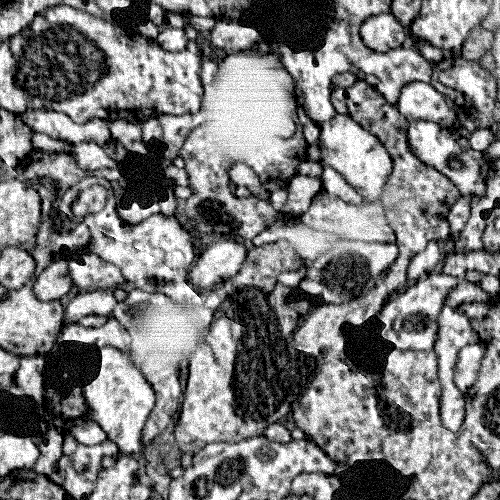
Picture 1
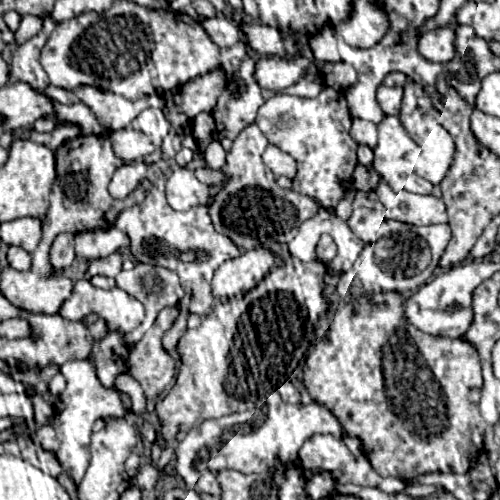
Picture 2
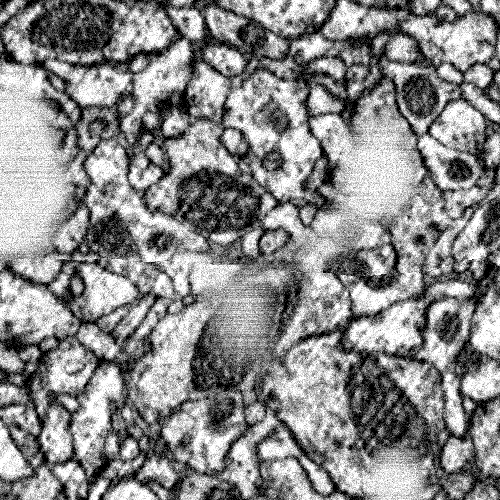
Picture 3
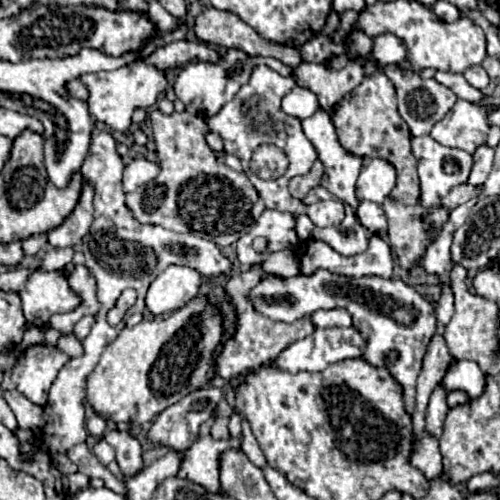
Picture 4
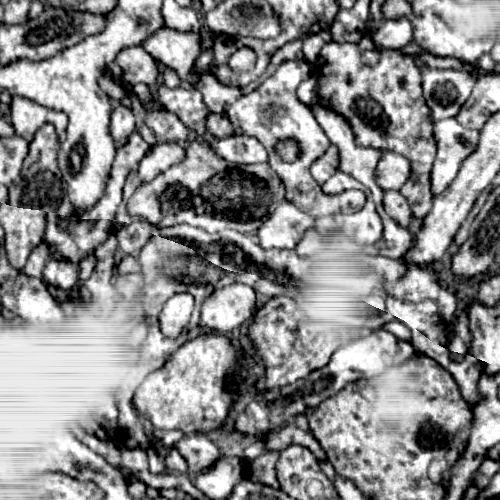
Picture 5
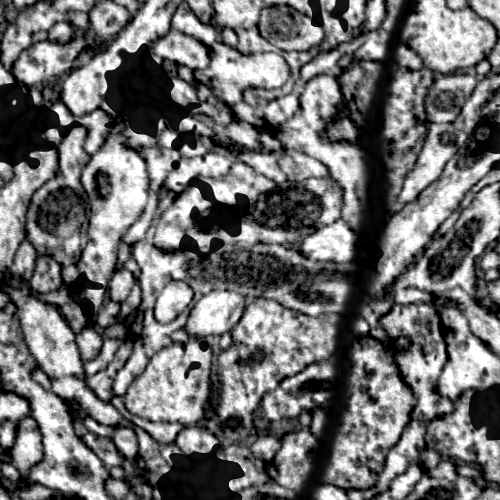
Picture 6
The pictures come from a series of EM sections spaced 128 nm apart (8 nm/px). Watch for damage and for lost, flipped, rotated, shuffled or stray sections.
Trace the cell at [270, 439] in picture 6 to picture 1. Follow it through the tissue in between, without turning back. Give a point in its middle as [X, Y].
[278, 433]

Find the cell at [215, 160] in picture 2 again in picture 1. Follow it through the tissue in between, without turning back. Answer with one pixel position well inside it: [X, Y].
[176, 177]

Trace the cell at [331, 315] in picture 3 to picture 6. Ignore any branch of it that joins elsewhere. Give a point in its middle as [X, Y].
[270, 342]

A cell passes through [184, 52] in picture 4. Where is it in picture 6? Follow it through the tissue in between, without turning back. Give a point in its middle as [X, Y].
[182, 48]

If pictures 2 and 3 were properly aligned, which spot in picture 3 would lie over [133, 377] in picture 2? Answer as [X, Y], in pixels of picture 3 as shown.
[120, 355]

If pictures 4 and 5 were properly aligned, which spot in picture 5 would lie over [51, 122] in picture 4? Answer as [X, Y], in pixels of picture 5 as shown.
[72, 119]

